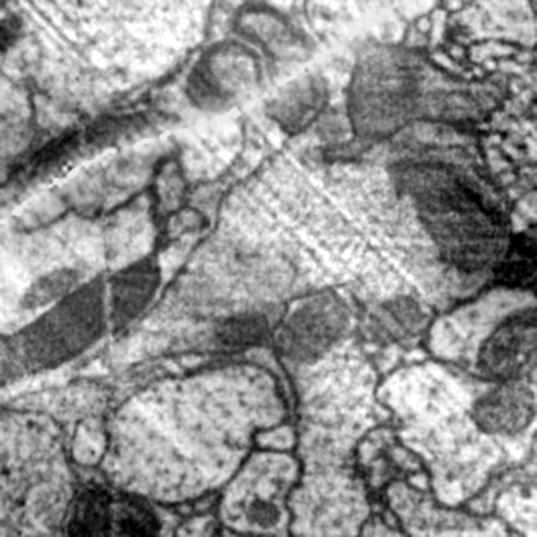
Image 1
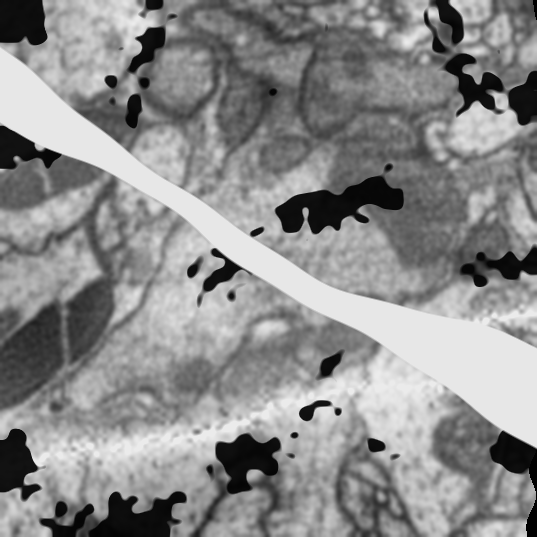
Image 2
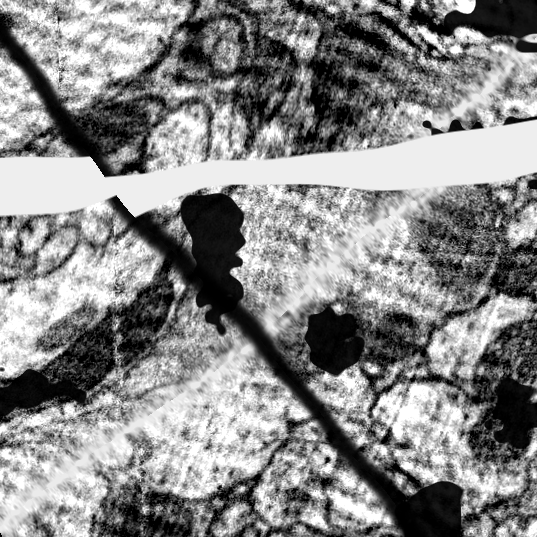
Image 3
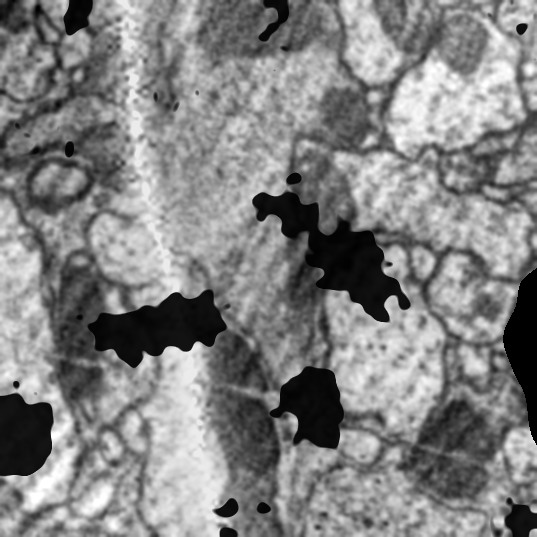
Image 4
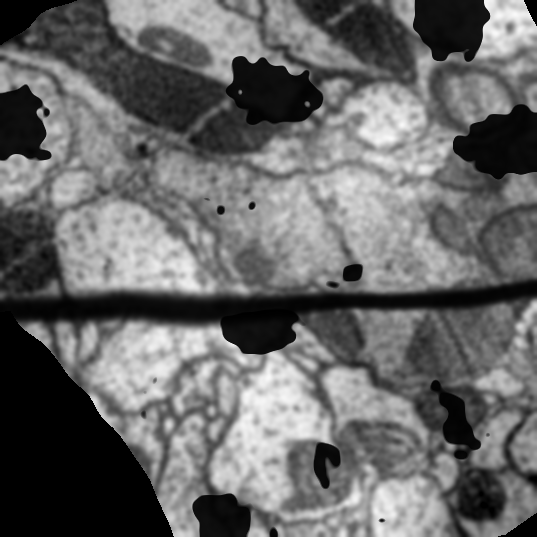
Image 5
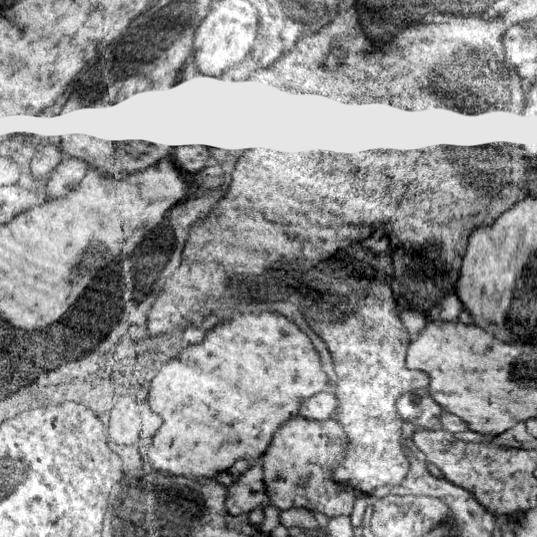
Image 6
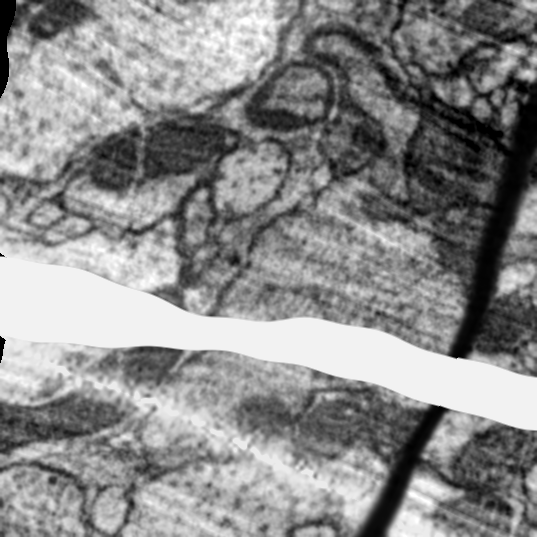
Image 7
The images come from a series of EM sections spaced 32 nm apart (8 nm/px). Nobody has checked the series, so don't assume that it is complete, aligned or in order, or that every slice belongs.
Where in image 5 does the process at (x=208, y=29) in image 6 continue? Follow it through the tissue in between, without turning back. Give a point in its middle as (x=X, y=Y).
(x=381, y=113)

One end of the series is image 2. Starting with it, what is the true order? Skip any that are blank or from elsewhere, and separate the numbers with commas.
2, 5, 7, 1, 3, 4, 6

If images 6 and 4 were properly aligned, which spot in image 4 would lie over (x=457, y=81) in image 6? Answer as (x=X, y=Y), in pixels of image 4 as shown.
(x=228, y=24)

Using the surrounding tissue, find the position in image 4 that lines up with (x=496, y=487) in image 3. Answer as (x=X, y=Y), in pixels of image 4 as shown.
(x=507, y=65)

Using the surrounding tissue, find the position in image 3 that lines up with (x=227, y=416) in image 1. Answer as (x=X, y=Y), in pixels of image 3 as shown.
(x=257, y=412)

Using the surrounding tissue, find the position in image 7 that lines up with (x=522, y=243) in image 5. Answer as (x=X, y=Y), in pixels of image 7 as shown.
(x=440, y=170)

